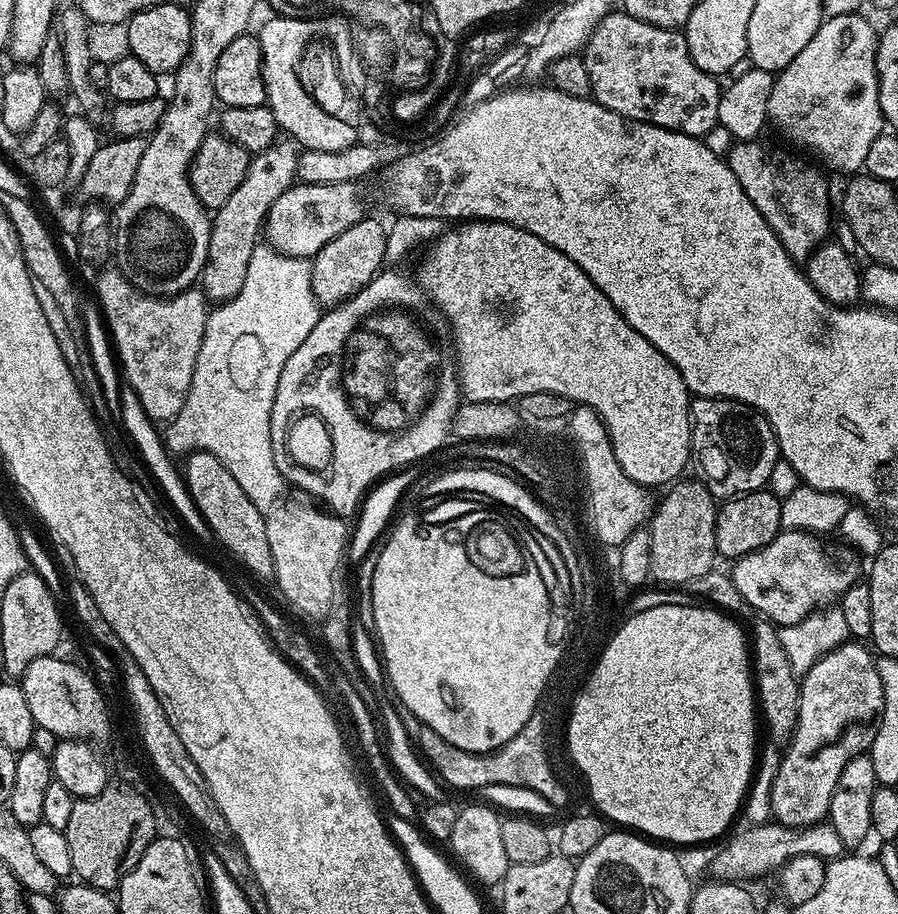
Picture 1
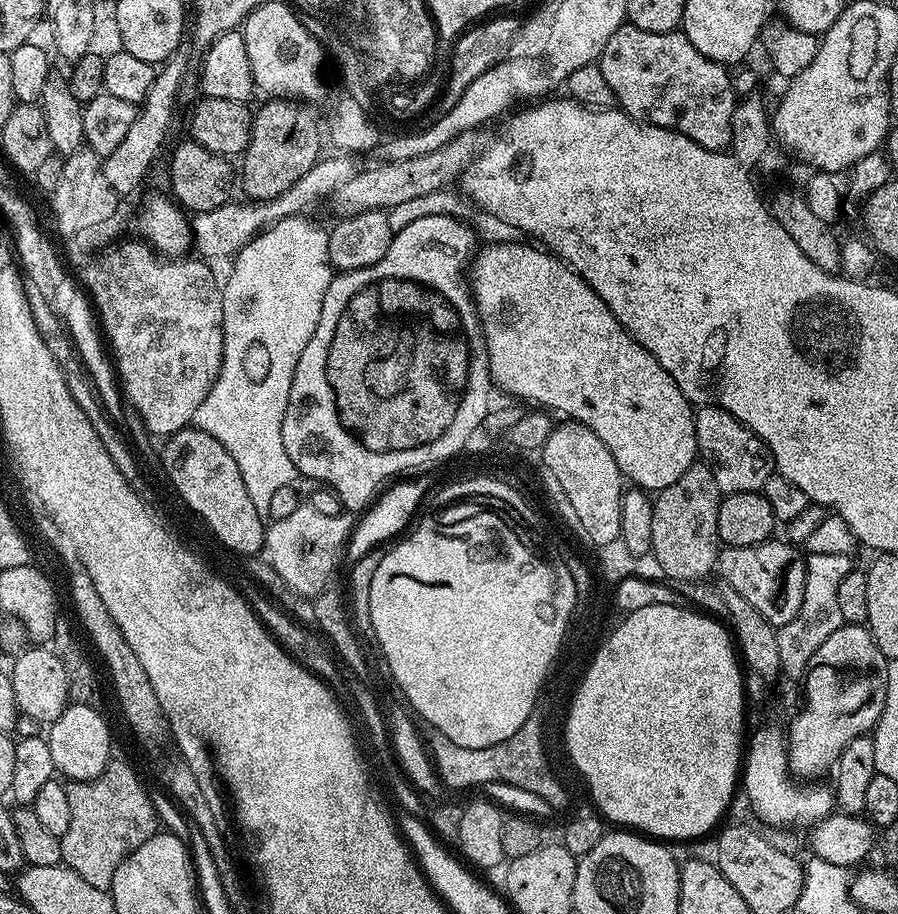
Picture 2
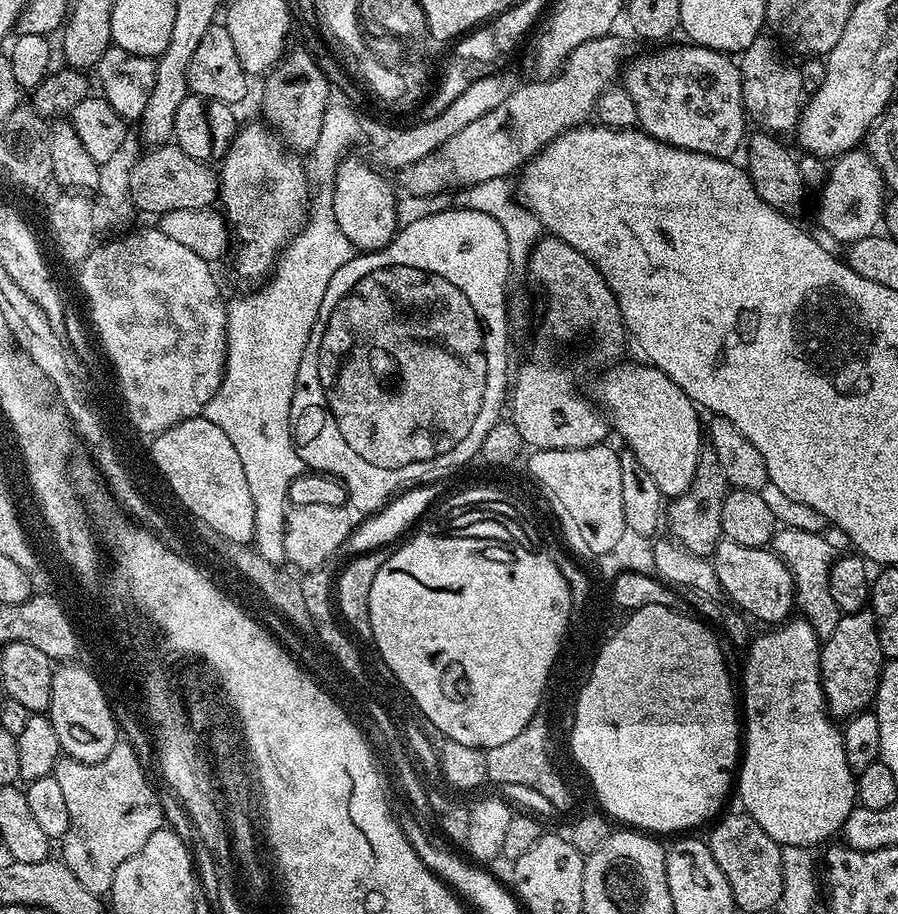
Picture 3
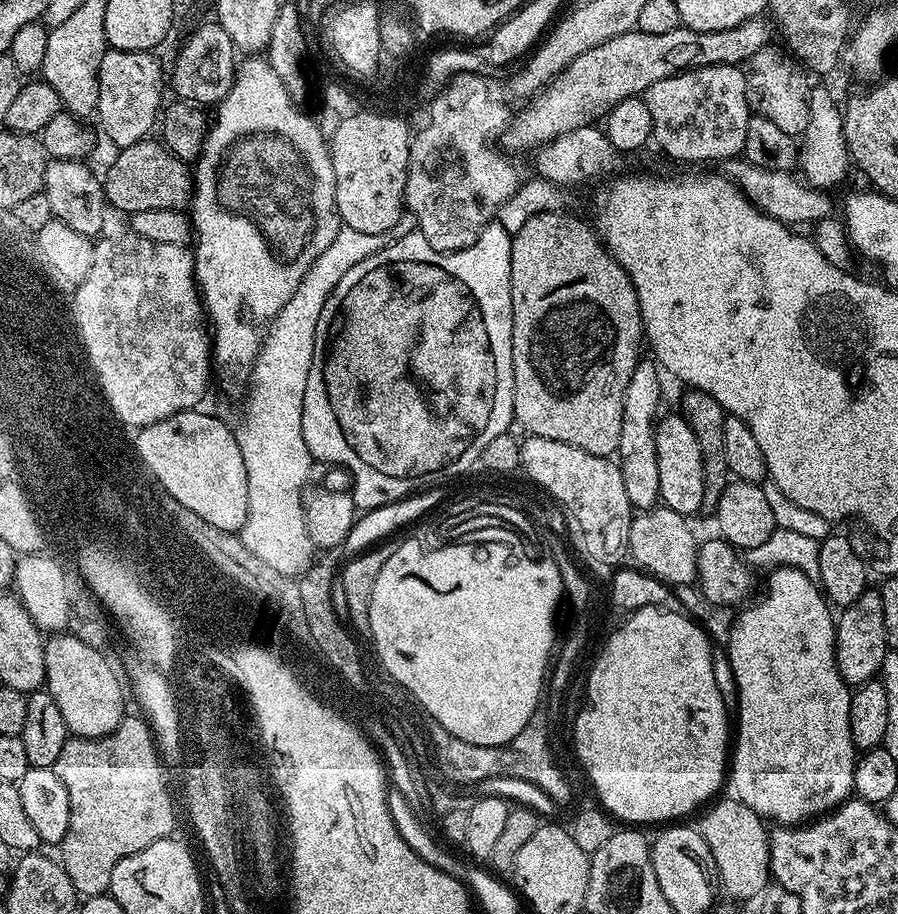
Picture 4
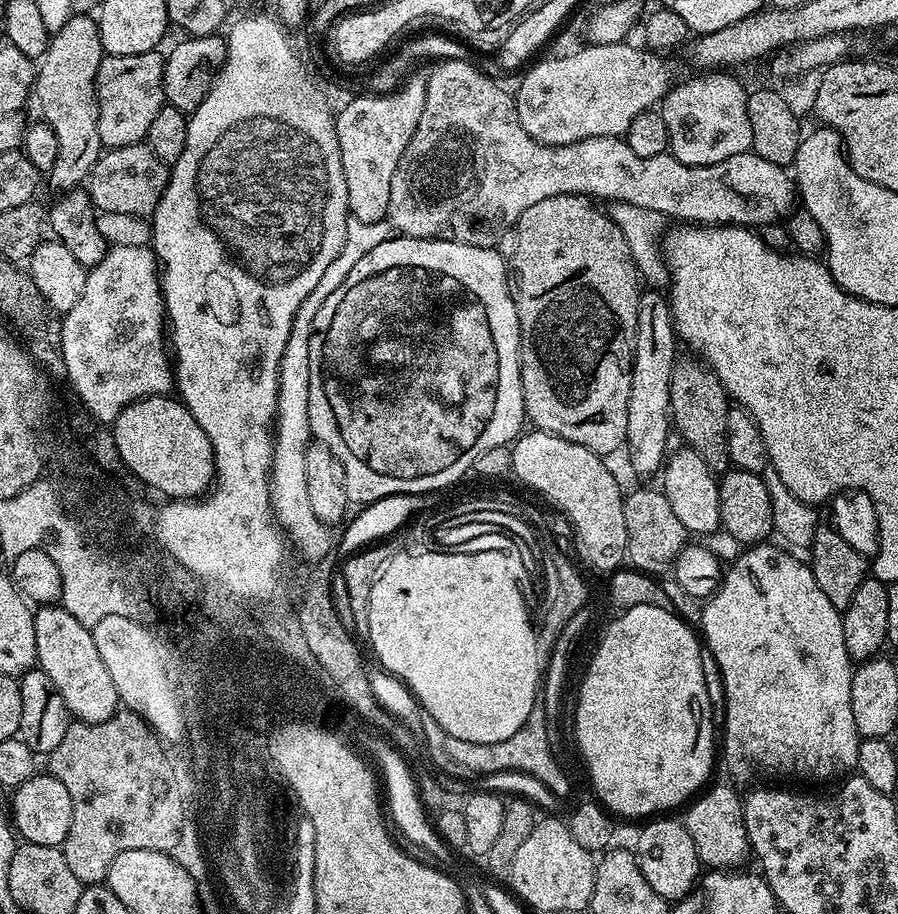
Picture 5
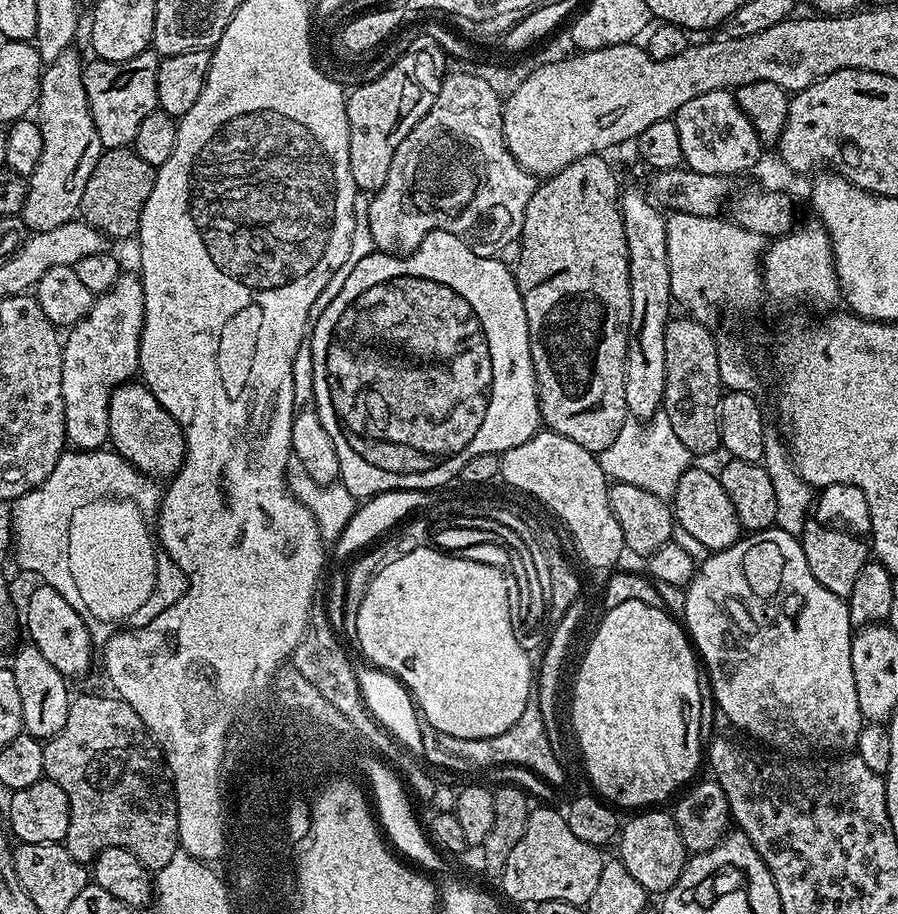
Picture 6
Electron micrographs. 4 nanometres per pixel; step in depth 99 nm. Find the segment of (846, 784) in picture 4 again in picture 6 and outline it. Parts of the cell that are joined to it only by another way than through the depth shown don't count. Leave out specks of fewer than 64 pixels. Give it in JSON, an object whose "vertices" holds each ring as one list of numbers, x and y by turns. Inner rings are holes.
{"vertices":[[775,526,762,530,761,532,745,535,743,538,737,540,734,546,730,546,721,552,705,555,705,557,704,561,702,559,699,561,696,571,692,573,692,581,688,583,686,589,686,606,682,613,682,620,685,620,683,620,683,623,686,625,686,631,694,645,695,651,698,653,699,659,702,661,702,668,706,673,707,683,708,680,712,683,712,696,716,699,716,704,720,707,721,714,734,727,741,728,744,732,749,732,756,739,753,741,759,742,761,745,767,746,769,749,775,750,780,754,812,754,808,752,820,752,816,754,844,754,849,750,855,749,856,743,858,742,858,733,860,733,860,729,864,727,866,721,863,714,858,710,858,690,854,690,854,666,850,666,850,646,852,645,854,635,854,625,848,613,847,599,838,594,830,594,830,590,826,590,826,586,822,586,822,582,818,582,818,578,814,578,814,574,810,574,810,566,806,563,806,554,802,550,799,539]]}

